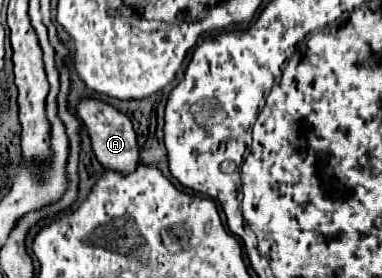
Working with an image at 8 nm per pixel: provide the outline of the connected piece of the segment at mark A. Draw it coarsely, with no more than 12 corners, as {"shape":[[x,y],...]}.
{"shape":[[100,99],[76,115],[104,169],[138,167],[130,119]]}

